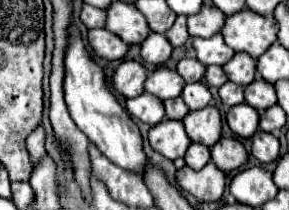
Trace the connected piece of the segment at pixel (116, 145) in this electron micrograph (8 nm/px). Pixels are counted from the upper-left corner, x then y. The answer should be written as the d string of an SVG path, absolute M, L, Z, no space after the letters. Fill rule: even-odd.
M70 27L70 41L66 51L66 79L64 79L64 93L66 93L66 105L70 111L70 117L78 125L78 129L90 139L90 143L96 145L96 149L108 157L112 163L122 167L124 171L142 175L148 157L142 151L142 137L134 121L128 117L128 113L118 105L116 97L112 95L110 87L106 85L102 69L92 61L88 55L78 29Z

